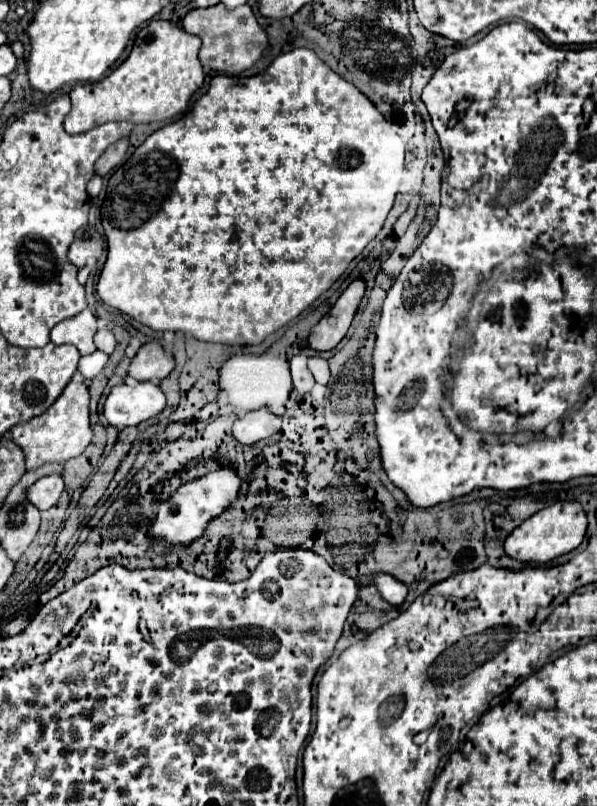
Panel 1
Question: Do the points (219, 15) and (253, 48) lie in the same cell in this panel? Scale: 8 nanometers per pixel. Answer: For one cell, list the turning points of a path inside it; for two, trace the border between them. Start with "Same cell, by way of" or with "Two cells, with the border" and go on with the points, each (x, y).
Same cell, by way of (234, 35)

